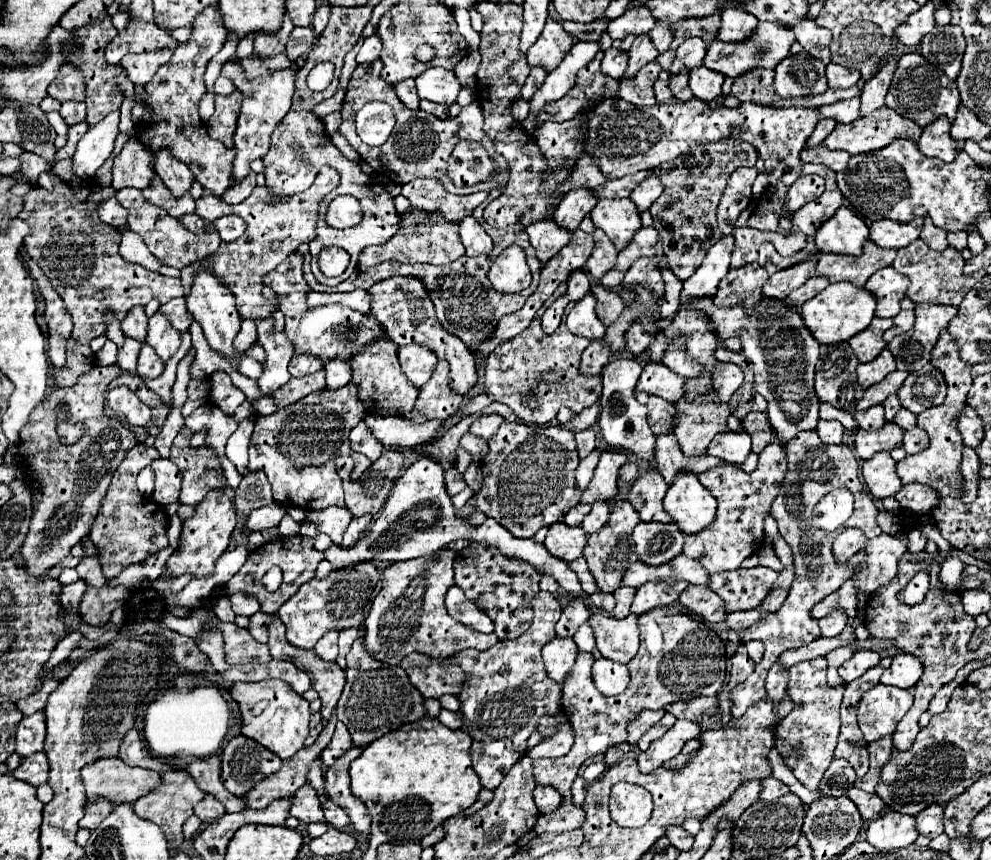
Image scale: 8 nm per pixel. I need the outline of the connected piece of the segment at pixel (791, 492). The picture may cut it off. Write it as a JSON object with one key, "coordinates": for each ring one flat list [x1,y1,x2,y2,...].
{"coordinates":[[802,431,798,433,792,441,790,447,784,447,786,455,788,455,788,471,786,471,786,479,780,487,780,495,776,497,776,501,772,503,772,517,778,521,778,529,780,535,786,539,786,543,792,547,794,553,794,569,796,569,796,579,792,581,790,593,784,601,784,607,778,609,778,613,768,613,764,615,758,623,754,623,752,627,744,629,740,633,740,641,748,643,752,639,758,639,766,645,766,653,762,663,756,665,754,673,740,685,736,685,730,691,730,701,732,701,732,717,742,717,744,711,758,703,760,699,766,697,766,689,764,689,764,679,768,669,772,667,772,663,778,661,778,657,786,651,786,649,796,649,802,647,814,639,820,637,820,629,818,629,818,621,810,617,810,609,822,601,826,595,830,595,832,591,836,591,838,587,844,585,844,581,850,579,850,575,854,574,856,567,863,559,863,551,853,555,847,562,836,563,832,557,832,541,838,535,838,531,834,533,826,533,826,531,816,531,810,527,810,517,812,517,812,509,814,505,832,489,836,487,848,487,854,495,854,513,848,519,848,527,858,527,866,533,866,537,876,537,880,535,880,527,876,523,876,515,878,509,874,505,874,501,870,499,870,495,866,495,860,479,858,479,858,461,852,453,850,447,846,445,822,445,822,441,818,439,816,431]]}

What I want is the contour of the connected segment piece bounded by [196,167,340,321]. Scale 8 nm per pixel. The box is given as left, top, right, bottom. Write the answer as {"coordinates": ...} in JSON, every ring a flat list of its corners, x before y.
{"coordinates":[[322,167,316,175,316,181,310,189,302,193,294,193,284,199,276,199,266,187,256,187,254,193,238,205,228,205,214,195,204,195,196,201,196,215,202,217,212,229,212,223,228,213,234,213,246,221,246,231,238,241,220,243,220,249,208,257,210,267,214,267,216,275,226,283,226,287,236,297,236,307,240,319,268,319,272,313,278,311,278,299,264,299,262,295,262,277,275,269,289,254,297,250,302,243,310,243,314,239,314,229,318,221,318,205,320,201,336,189,340,183,338,171,330,167]]}

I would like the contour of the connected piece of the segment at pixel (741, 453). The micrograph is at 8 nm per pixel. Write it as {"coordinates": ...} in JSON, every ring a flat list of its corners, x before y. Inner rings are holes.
{"coordinates":[[728,431,728,435,714,437,714,443,710,443,710,447,708,447,708,455,718,457,726,463,742,465,752,451,750,447,752,447,752,441,746,431,740,431,740,433]]}

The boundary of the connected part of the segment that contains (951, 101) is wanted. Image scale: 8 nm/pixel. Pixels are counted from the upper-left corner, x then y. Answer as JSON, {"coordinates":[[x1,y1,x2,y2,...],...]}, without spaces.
{"coordinates":[[906,53,900,57,898,69,894,71,894,79,886,95,886,105,894,109,898,115,912,119,916,125,924,129,942,115,946,115,948,121,952,123,960,105,960,95,958,89,954,87,954,81,942,75,942,69,934,67,932,63,926,63,926,59,922,59,922,55,918,53]]}

